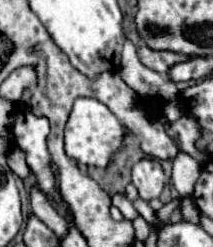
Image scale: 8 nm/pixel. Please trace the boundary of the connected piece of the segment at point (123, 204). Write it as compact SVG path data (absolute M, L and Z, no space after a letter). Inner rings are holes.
M115 194L113 196L113 204L121 210L121 214L127 218L127 220L135 220L139 216L139 212L133 208L133 204L123 196L123 194Z

